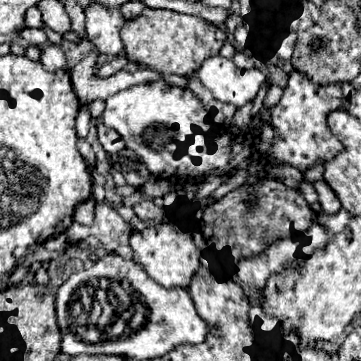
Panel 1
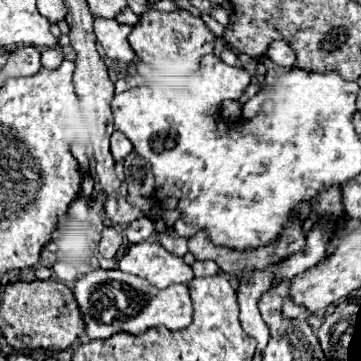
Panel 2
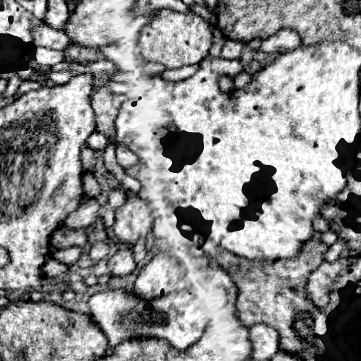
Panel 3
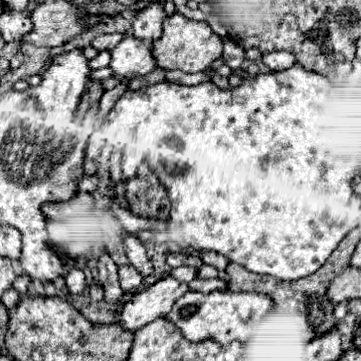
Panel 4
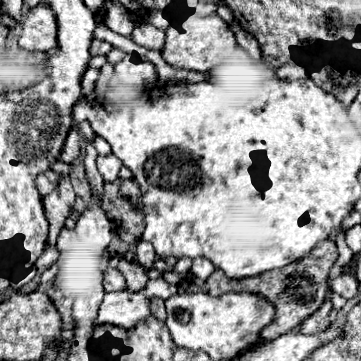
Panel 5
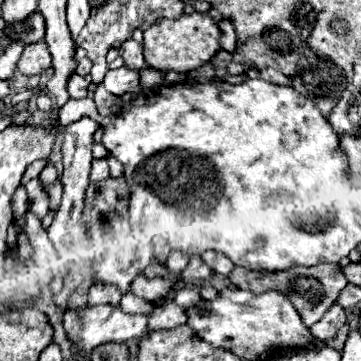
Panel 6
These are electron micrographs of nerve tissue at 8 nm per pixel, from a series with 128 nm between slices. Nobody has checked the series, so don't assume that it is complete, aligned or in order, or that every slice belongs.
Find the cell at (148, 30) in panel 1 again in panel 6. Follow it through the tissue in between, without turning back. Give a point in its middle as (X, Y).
(178, 45)

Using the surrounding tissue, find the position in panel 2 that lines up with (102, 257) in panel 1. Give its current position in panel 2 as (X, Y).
(101, 257)

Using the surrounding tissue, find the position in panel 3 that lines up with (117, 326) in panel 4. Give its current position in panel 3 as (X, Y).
(102, 326)

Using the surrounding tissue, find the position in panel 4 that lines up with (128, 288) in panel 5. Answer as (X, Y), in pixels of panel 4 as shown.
(144, 295)

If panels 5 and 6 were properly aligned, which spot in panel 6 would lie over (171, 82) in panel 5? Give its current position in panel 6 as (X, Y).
(150, 84)

